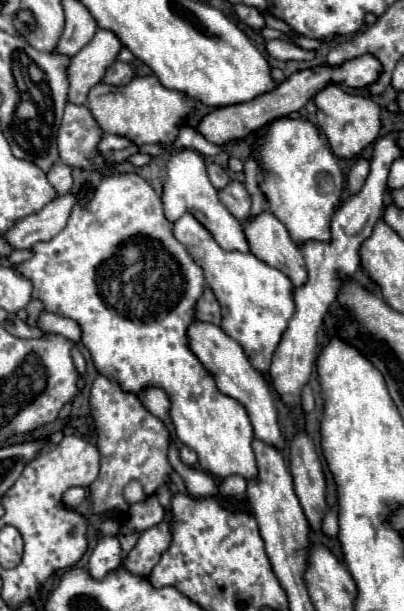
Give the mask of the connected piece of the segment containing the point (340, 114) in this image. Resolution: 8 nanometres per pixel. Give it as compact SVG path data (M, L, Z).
M330 85L314 97L314 103L318 107L316 119L336 157L356 159L356 155L360 155L370 143L376 141L380 133L380 107L370 97L358 93L346 93L344 89Z

